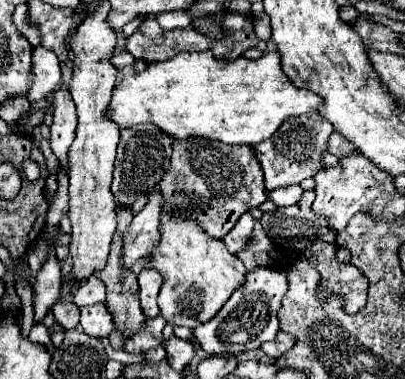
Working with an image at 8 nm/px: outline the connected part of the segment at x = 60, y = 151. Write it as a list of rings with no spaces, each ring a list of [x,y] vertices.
[[[66,87],[58,89],[54,93],[54,109],[52,109],[52,137],[50,137],[50,147],[54,151],[54,155],[60,161],[60,167],[64,171],[68,171],[68,157],[66,151],[74,139],[74,131],[76,131],[76,109],[74,109],[74,101],[72,95]]]

